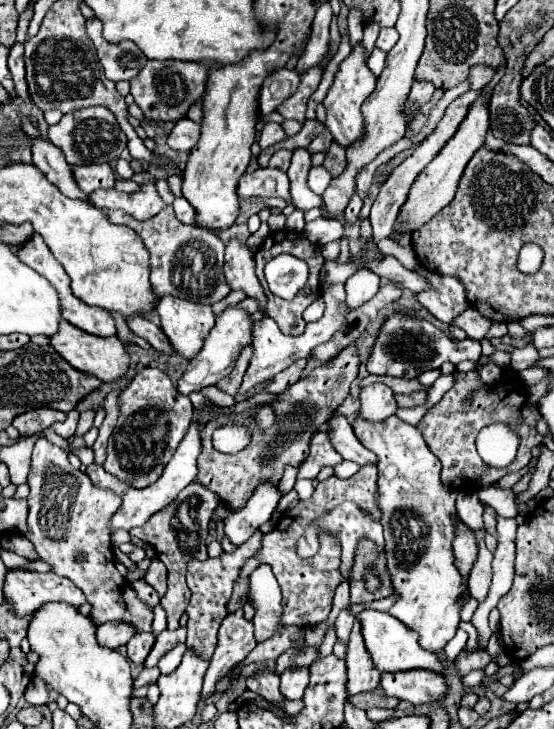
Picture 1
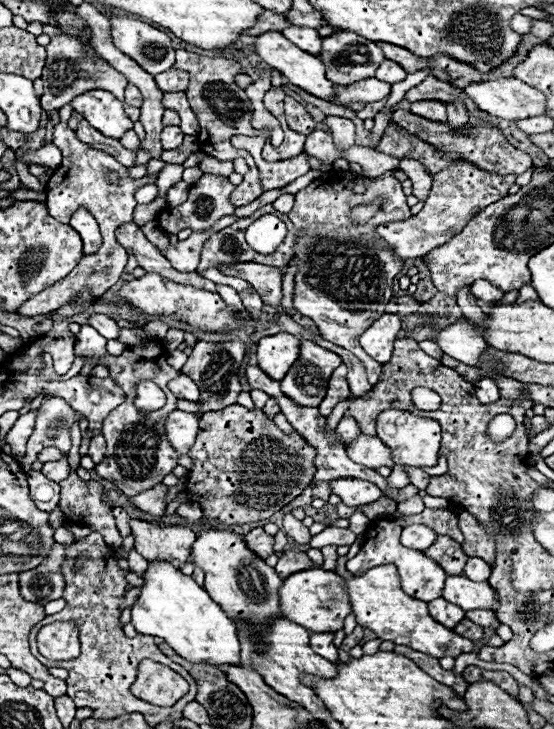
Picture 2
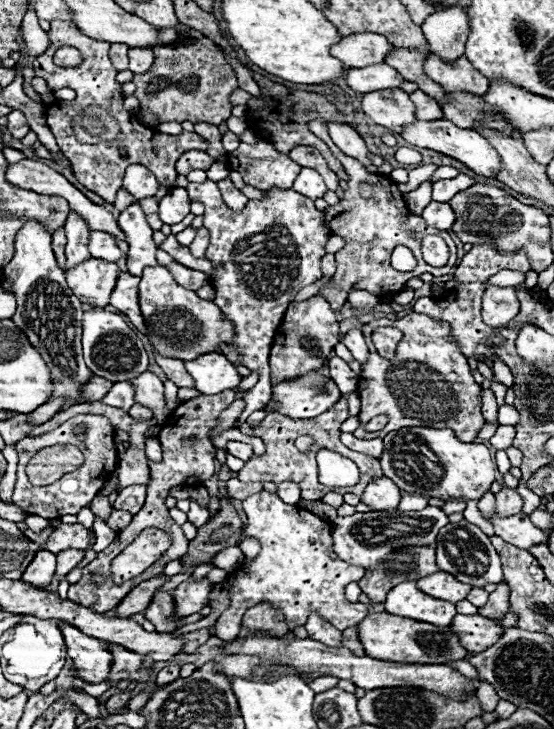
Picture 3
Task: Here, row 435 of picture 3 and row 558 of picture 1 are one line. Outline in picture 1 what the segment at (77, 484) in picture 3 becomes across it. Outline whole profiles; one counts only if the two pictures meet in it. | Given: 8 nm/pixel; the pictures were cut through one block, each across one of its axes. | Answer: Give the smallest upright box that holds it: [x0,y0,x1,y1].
[28,436,152,632]

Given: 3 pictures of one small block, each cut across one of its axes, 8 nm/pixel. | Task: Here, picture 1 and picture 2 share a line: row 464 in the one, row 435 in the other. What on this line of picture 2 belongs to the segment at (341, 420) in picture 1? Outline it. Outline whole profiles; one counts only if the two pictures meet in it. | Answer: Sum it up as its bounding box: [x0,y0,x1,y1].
[346,434,394,470]

